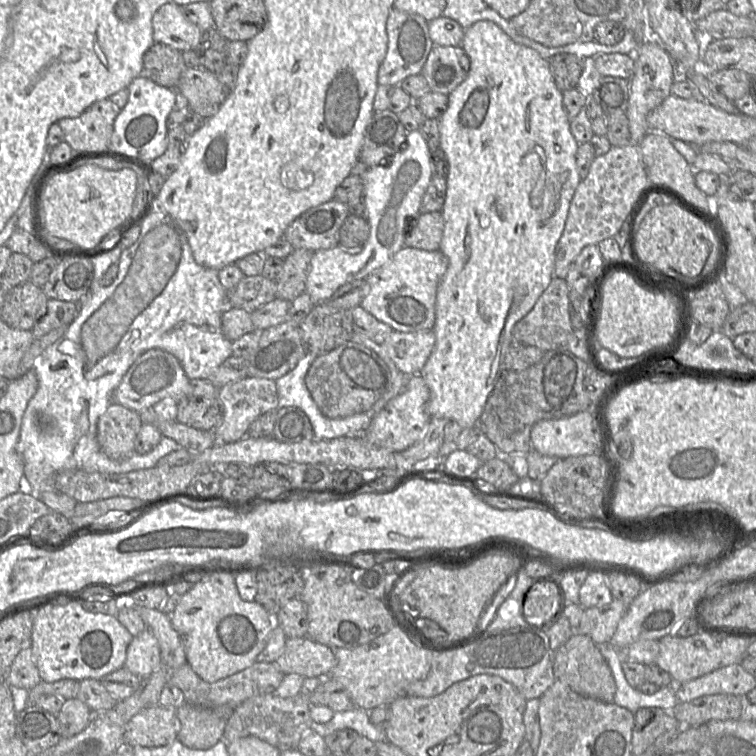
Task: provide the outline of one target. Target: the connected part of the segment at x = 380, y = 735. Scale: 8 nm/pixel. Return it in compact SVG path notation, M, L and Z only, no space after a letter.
M359 707L335 712L333 718L324 726L315 727L320 729L324 737L338 730L353 729L360 736L364 736L374 743L387 741L385 730L374 726L370 721L369 712Z

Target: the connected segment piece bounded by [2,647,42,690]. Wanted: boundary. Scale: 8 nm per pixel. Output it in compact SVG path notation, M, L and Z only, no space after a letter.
M31 647L18 653L2 681L9 686L26 690L33 689L42 681L32 657Z

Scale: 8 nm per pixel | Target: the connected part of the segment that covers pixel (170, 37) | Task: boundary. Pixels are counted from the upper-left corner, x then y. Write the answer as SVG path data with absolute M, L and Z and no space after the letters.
M169 2L162 5L152 17L153 40L179 51L197 49L202 31L189 21L180 6Z

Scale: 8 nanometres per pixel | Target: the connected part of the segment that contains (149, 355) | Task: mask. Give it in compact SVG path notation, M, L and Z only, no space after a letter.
M152 348L138 356L129 367L119 385L114 389L111 403L140 412L152 408L164 398L180 401L189 396L189 381L180 362L173 354L160 348Z

